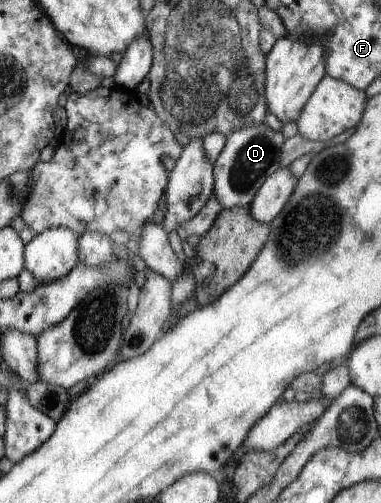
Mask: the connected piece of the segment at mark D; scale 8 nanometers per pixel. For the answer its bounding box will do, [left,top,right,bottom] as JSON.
[214,122,286,208]

